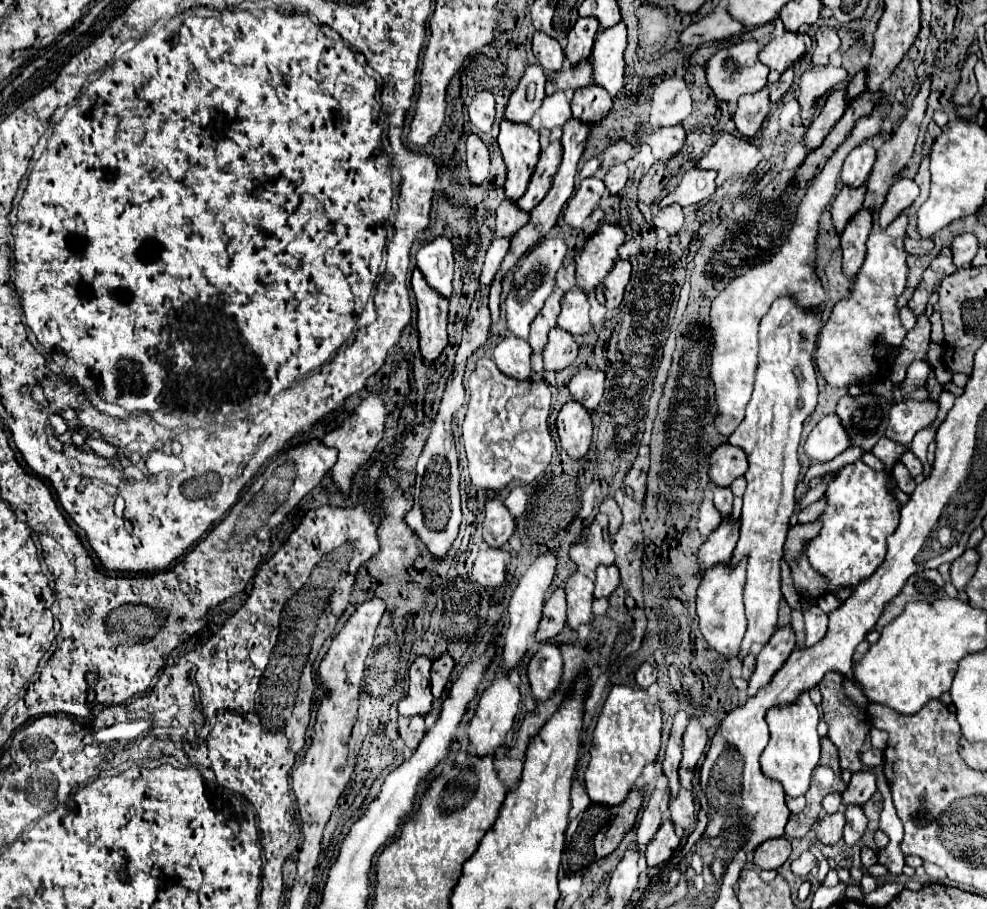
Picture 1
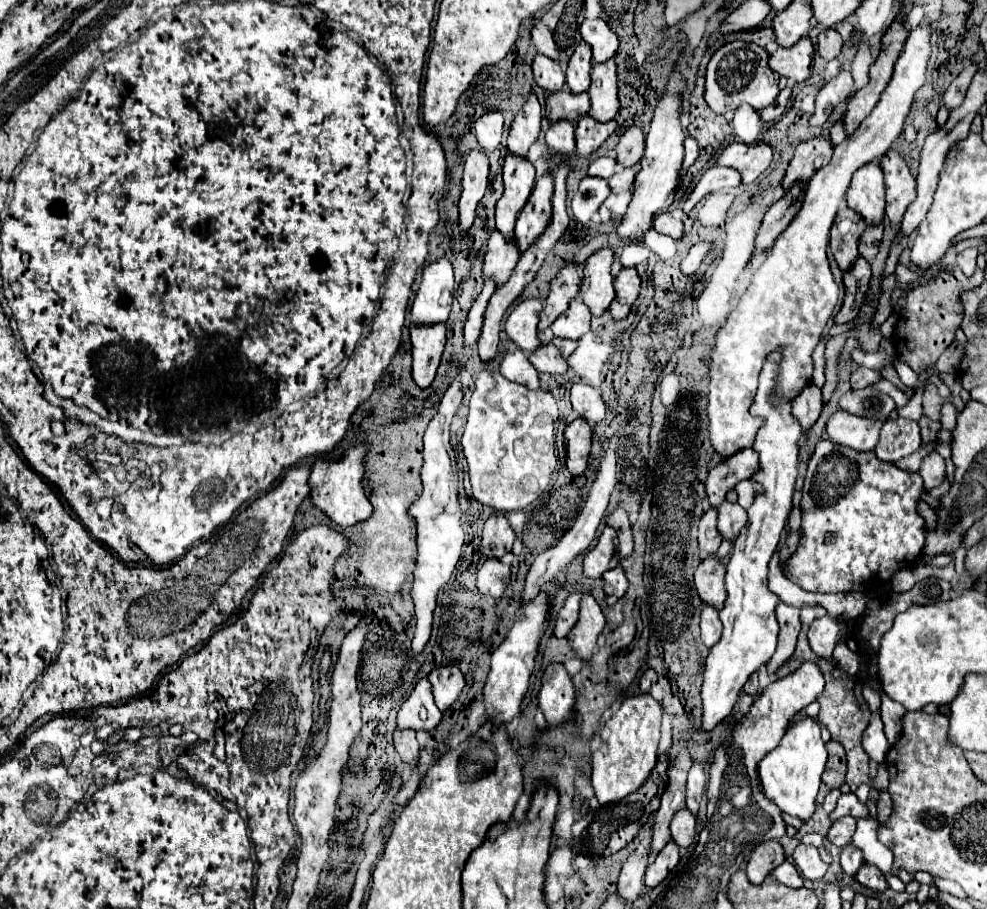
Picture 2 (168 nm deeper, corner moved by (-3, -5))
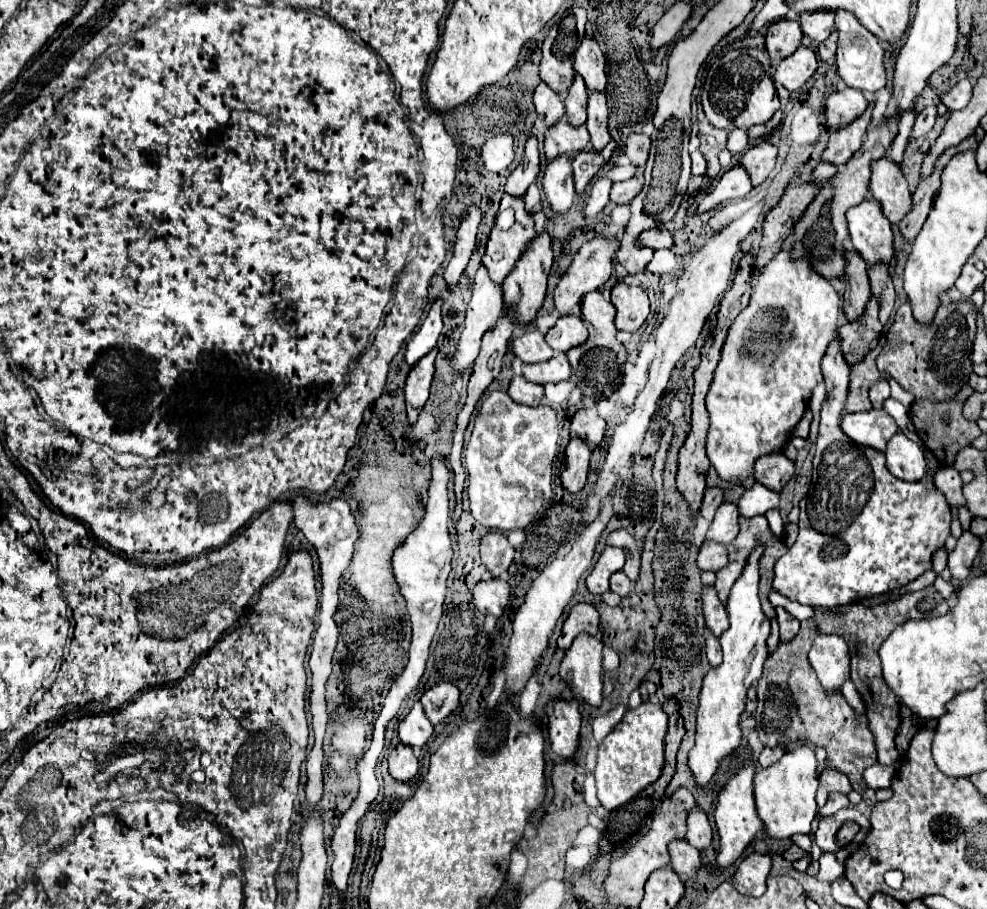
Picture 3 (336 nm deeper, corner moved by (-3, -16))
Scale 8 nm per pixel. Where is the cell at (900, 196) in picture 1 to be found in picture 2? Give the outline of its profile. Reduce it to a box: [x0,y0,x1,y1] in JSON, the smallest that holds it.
[880,149,916,225]

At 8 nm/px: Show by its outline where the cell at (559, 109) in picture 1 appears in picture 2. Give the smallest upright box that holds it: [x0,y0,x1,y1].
[546,121,574,155]

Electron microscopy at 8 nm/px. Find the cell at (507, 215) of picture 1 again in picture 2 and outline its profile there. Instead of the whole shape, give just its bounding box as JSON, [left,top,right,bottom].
[484,229,520,285]

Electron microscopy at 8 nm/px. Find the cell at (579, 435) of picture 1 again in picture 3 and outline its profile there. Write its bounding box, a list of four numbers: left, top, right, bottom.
[560,438,590,494]

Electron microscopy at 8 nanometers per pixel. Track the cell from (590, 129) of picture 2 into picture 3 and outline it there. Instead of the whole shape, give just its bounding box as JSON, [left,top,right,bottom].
[572,142,616,194]

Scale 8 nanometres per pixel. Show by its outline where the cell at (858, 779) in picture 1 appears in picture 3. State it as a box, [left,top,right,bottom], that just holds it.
[814,808,870,854]

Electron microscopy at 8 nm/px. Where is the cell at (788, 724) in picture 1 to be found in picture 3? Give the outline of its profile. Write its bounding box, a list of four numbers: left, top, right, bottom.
[754,744,816,840]

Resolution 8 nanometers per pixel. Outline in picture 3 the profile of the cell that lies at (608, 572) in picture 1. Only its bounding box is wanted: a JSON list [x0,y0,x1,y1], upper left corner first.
[610,572,632,598]

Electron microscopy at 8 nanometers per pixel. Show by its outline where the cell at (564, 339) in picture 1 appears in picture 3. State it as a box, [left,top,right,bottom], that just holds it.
[522,354,570,384]

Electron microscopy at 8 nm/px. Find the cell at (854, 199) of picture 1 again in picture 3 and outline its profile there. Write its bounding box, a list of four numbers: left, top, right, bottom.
[844,250,870,322]

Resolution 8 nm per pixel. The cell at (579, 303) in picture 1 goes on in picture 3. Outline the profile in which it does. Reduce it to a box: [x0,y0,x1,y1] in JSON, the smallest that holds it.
[546,316,588,352]

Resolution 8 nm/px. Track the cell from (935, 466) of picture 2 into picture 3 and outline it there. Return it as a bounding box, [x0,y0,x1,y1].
[934,468,966,508]

